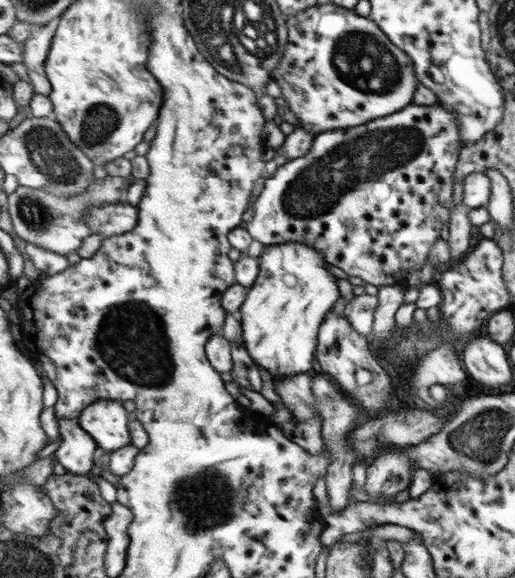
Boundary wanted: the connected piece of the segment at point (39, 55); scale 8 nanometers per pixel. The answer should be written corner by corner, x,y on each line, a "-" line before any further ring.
53,24
38,27
27,42
25,50
25,60
27,68
36,70
44,68
46,70
47,59
49,58
53,42
58,33
58,27

